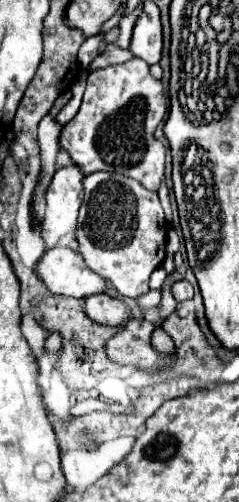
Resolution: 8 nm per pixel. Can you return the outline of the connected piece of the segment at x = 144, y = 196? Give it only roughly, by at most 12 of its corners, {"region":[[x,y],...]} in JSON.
{"region":[[84,177],[76,239],[86,265],[140,297],[166,259],[158,195]]}

